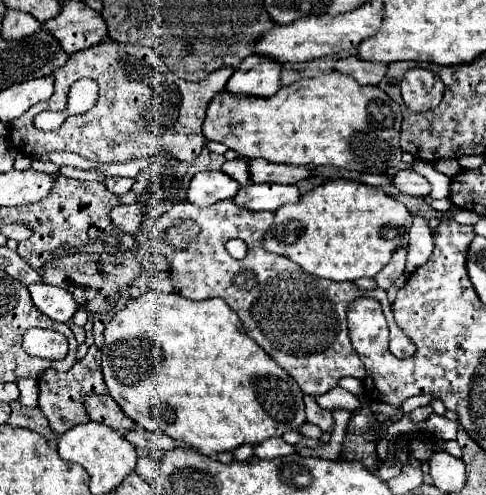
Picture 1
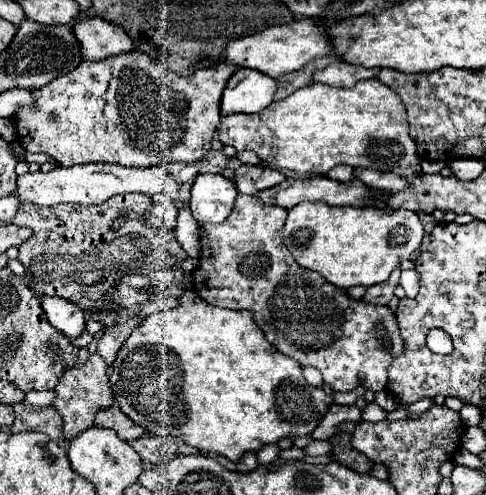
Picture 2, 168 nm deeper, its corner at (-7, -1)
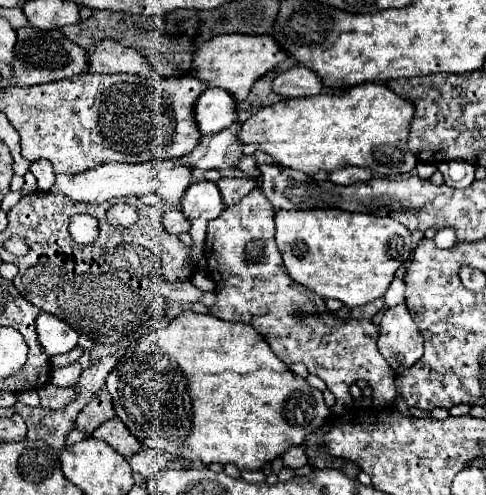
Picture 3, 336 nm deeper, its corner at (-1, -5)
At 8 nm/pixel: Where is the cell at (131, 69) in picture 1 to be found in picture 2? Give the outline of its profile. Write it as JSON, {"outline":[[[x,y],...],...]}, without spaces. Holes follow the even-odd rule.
{"outline":[[[135,50],[127,56],[107,58],[99,64],[81,62],[73,72],[55,78],[43,88],[31,90],[33,106],[23,106],[15,114],[21,146],[27,152],[53,156],[61,166],[87,162],[113,162],[123,166],[155,166],[163,162],[197,162],[209,148],[219,126],[219,100],[227,80],[237,68],[233,64],[215,64],[215,68],[197,70],[183,78],[167,70],[157,60]]]}

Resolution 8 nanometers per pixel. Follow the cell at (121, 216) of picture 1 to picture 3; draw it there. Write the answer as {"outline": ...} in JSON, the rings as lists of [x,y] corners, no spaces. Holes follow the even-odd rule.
{"outline":[[[169,210],[169,212],[165,212],[165,214],[161,216],[161,220],[163,220],[163,226],[167,228],[167,232],[171,232],[171,234],[189,232],[189,222],[185,220],[183,212],[179,212],[179,210]]]}

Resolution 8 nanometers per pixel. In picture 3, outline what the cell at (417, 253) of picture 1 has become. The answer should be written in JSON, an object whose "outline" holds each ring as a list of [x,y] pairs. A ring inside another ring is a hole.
{"outline":[[[405,304],[387,308],[379,324],[379,350],[395,372],[409,368],[423,356],[423,338]]]}

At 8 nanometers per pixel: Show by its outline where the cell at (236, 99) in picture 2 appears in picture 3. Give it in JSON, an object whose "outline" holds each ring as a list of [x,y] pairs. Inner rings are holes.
{"outline":[[[223,88],[205,90],[195,104],[195,120],[203,136],[229,128],[233,122],[237,122],[237,112],[237,100],[233,100],[229,92],[223,92]]]}

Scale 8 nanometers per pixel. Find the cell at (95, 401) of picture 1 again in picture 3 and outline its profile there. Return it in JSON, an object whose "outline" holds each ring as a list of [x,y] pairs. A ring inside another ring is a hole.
{"outline":[[[117,416],[113,420],[107,420],[105,424],[97,426],[91,436],[107,442],[125,458],[129,458],[141,450],[141,442],[125,428],[125,424],[121,424],[121,420],[117,420]]]}

